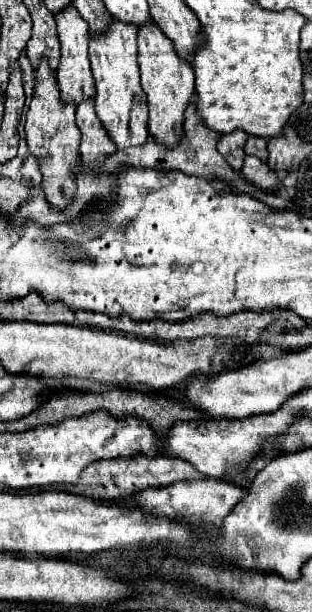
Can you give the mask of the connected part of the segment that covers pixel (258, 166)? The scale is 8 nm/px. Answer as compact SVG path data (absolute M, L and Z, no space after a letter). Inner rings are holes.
M247 155L247 157L245 157L245 163L243 163L241 173L243 173L243 177L245 177L249 183L261 187L263 191L275 189L275 187L281 183L279 177L277 177L277 173L271 171L267 163L263 163L261 159L257 159L257 157L253 157L253 155Z

